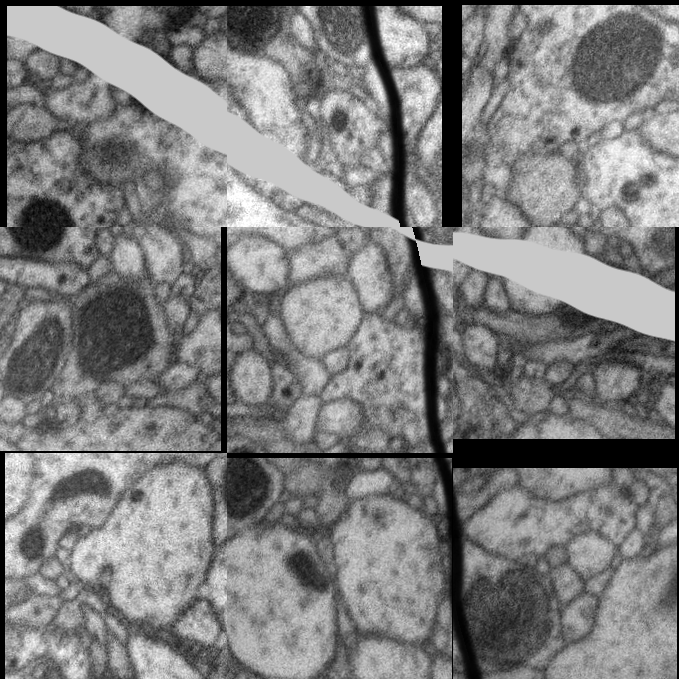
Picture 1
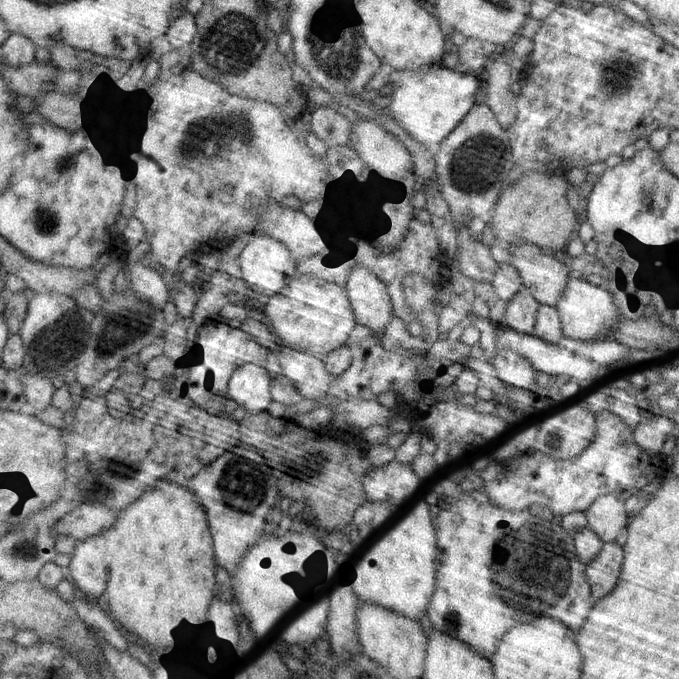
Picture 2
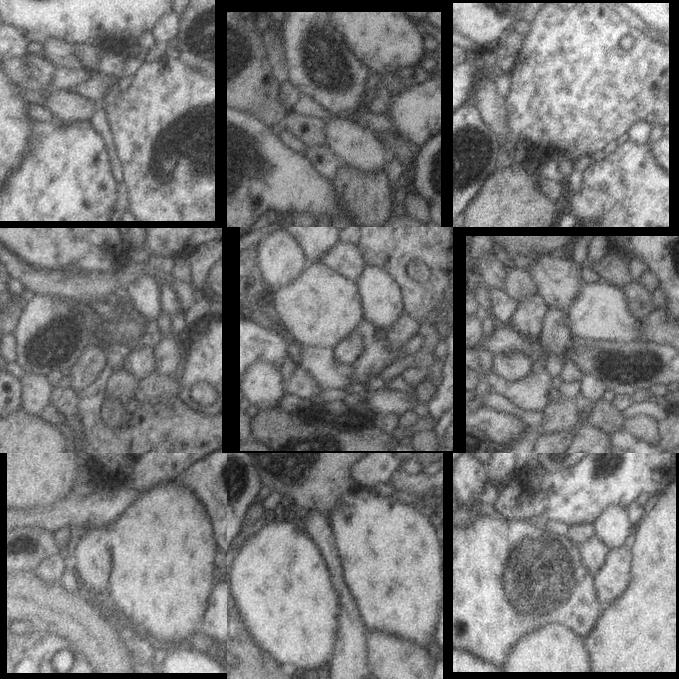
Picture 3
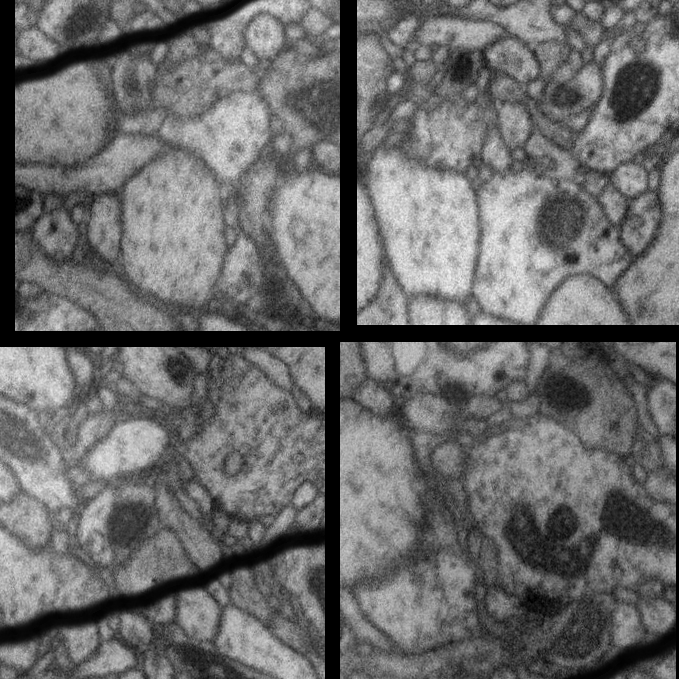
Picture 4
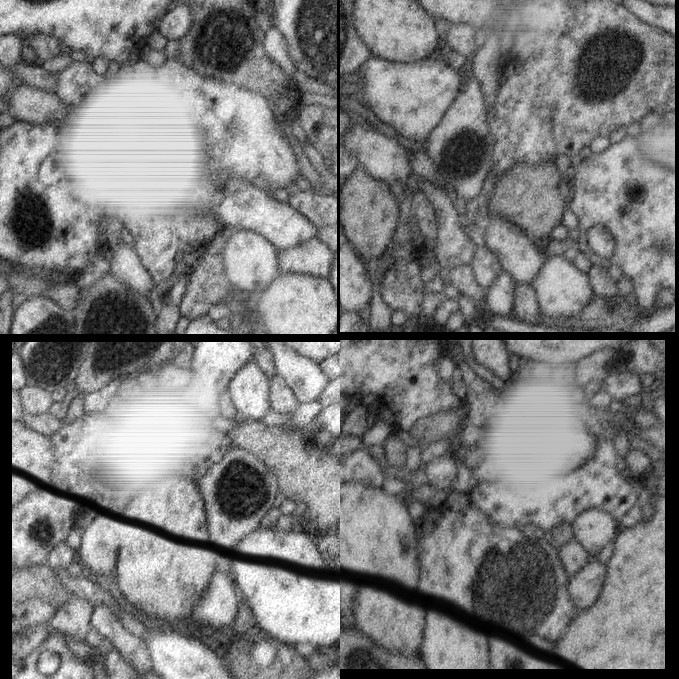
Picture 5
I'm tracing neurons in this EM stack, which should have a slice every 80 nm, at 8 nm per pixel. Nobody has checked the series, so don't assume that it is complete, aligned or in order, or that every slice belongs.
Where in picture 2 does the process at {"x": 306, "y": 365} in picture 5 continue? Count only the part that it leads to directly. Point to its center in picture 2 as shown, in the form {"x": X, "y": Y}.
{"x": 307, "y": 373}

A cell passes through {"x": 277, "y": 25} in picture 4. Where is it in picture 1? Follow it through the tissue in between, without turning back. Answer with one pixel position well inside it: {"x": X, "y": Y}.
{"x": 251, "y": 376}

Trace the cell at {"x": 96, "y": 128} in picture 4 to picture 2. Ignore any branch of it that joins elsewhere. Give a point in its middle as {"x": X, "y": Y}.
{"x": 3, "y": 466}

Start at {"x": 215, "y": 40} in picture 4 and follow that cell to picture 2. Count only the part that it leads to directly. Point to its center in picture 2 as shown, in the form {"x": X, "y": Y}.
{"x": 219, "y": 350}

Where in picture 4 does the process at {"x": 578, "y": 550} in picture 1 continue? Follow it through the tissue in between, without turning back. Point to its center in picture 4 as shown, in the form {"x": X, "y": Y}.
{"x": 631, "y": 181}

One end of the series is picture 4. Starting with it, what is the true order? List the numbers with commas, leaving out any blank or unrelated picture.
4, 3, 2, 5, 1

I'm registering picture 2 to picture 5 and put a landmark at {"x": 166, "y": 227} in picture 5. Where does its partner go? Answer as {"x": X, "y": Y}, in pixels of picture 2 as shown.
{"x": 177, "y": 226}

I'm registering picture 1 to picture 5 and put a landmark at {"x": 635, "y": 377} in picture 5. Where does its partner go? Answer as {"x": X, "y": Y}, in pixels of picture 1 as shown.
{"x": 630, "y": 378}

